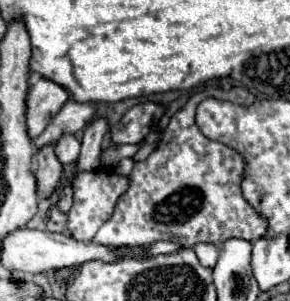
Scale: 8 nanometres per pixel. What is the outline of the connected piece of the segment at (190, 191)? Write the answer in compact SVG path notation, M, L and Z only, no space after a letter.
M209 85L201 93L195 93L181 111L177 111L169 125L165 127L157 149L145 159L137 161L129 175L129 189L119 199L111 219L97 231L93 243L103 243L105 247L137 247L139 243L155 243L155 239L175 239L175 243L183 243L183 247L193 247L197 243L213 243L219 245L225 239L241 237L255 241L267 229L265 219L261 219L253 207L241 195L241 177L243 177L243 159L235 149L229 149L223 143L207 139L195 123L195 109L205 97L215 97L221 101L235 101L237 105L251 105L255 95L243 87L233 87L231 91L223 91L215 85Z

